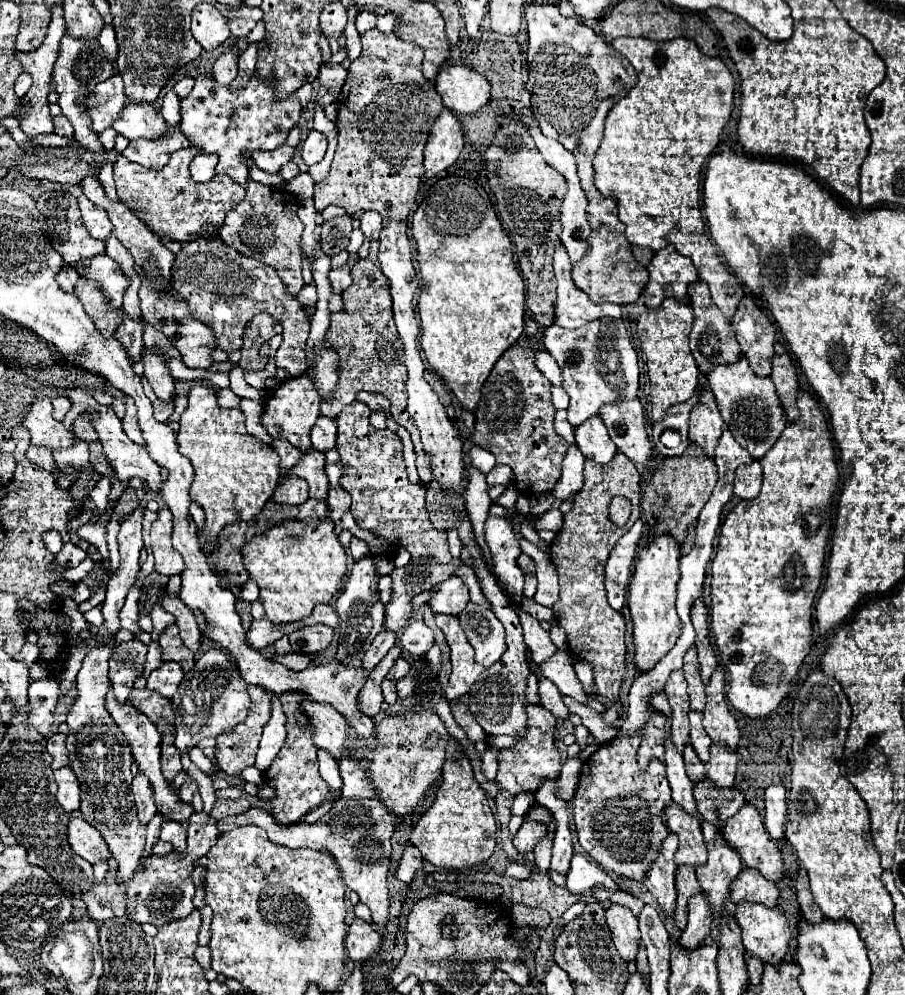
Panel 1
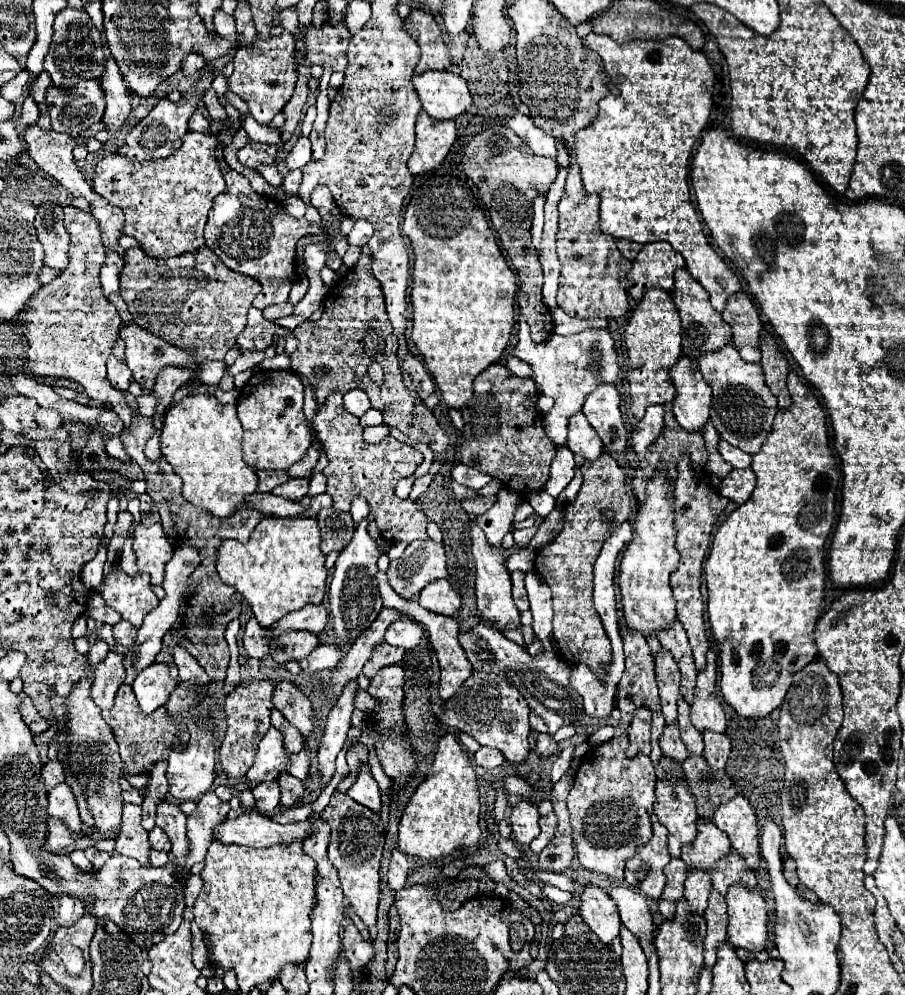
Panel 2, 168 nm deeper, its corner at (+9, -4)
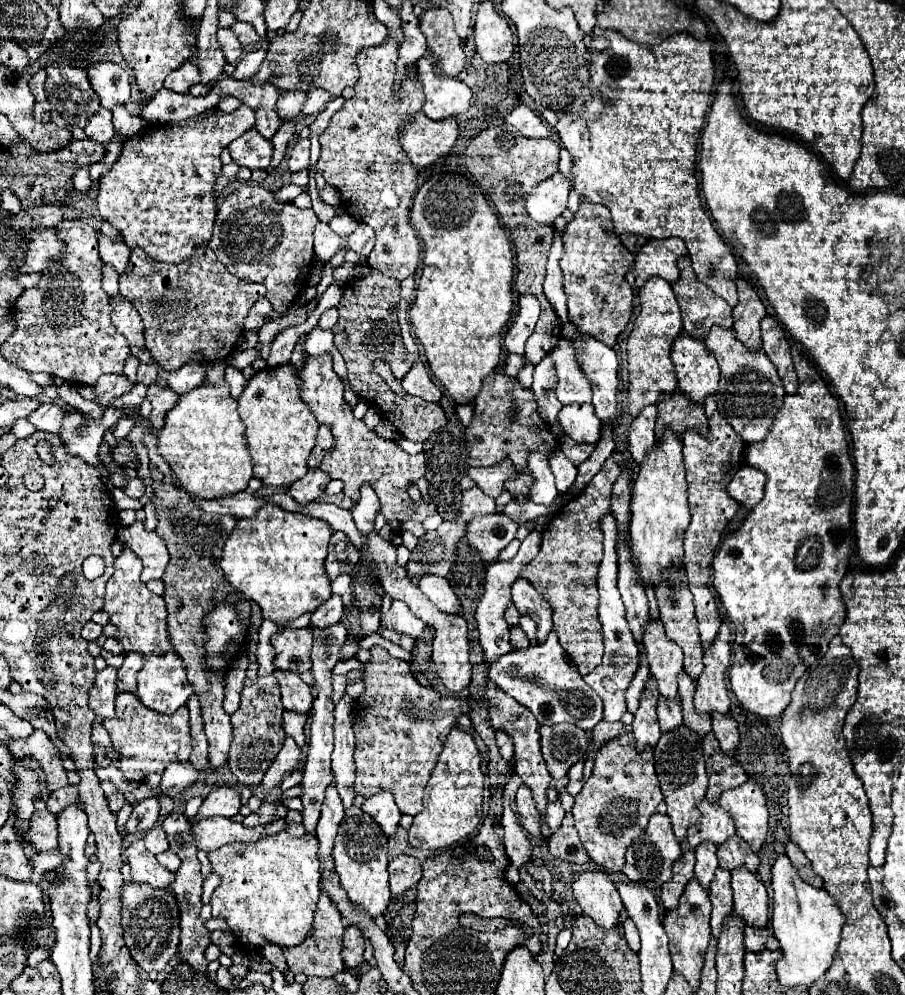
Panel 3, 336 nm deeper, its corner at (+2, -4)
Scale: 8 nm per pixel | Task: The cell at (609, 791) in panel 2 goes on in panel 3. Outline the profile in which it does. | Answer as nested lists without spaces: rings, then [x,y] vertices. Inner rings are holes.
[[[625,732],[601,746],[591,778],[575,796],[571,812],[583,848],[595,864],[611,872],[623,870],[627,848],[645,832],[649,816],[653,816],[663,802],[654,763],[651,748],[639,754],[635,750],[635,738],[631,732]]]

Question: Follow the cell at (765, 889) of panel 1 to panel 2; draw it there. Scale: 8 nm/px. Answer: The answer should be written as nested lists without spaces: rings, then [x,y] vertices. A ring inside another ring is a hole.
[[[734,848],[728,856],[724,856],[724,860],[720,860],[720,864],[716,864],[716,868],[712,868],[710,874],[712,874],[712,886],[720,894],[726,894],[728,886],[732,884],[742,884],[750,890],[756,888],[754,872],[744,864],[744,858]]]

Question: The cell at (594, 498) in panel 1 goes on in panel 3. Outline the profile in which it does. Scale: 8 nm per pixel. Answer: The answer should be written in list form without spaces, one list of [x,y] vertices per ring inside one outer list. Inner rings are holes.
[[[609,456],[587,488],[563,504],[547,524],[539,554],[519,574],[531,580],[535,588],[545,590],[553,608],[553,626],[559,632],[559,642],[583,676],[595,670],[603,658],[603,632],[597,618],[597,566],[603,558],[601,518],[611,512],[611,490],[619,476],[619,462]]]

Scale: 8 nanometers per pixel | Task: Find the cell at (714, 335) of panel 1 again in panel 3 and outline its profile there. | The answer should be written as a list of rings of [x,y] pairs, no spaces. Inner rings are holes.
[[[687,256],[679,258],[679,268],[681,268],[681,278],[673,284],[673,292],[681,306],[683,330],[691,338],[703,342],[705,334],[713,326],[733,328],[731,306],[715,292],[707,290],[703,282],[697,280],[691,268],[691,260]]]

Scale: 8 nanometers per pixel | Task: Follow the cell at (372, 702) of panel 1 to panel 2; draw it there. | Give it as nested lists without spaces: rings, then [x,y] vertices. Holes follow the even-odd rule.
[[[380,644],[374,648],[372,652],[372,660],[368,660],[368,664],[364,664],[364,674],[368,678],[372,678],[382,666],[390,666],[390,664],[398,664],[404,658],[404,648],[396,648],[390,644]]]

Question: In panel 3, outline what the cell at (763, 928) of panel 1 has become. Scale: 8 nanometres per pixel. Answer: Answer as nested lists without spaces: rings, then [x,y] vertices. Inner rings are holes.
[[[735,868],[731,872],[735,914],[745,922],[745,926],[765,928],[769,916],[769,898],[763,880],[757,874],[747,872],[747,868]]]

